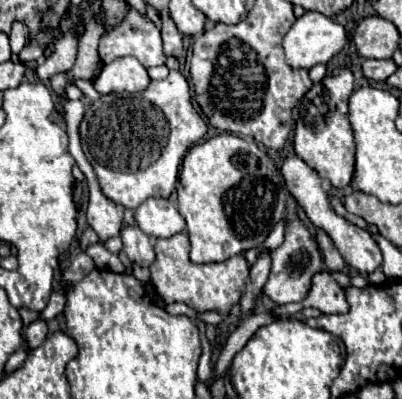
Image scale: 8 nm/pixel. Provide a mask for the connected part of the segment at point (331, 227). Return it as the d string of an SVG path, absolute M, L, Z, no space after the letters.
M292 156L292 158L286 158L286 160L284 160L284 164L282 164L282 176L284 176L284 180L286 180L286 186L288 186L290 194L292 194L292 196L296 198L296 202L304 208L308 220L314 224L314 228L322 228L322 230L334 240L336 248L340 250L342 258L346 260L346 264L348 264L350 268L354 268L354 270L360 272L362 276L368 276L370 272L374 272L376 268L382 266L382 252L380 252L378 244L374 242L374 238L372 238L366 230L350 224L348 220L344 220L342 216L338 216L338 214L332 210L330 200L328 200L330 196L328 196L328 192L322 188L322 180L320 180L320 176L318 176L318 172L316 172L314 168L310 168L302 158Z

